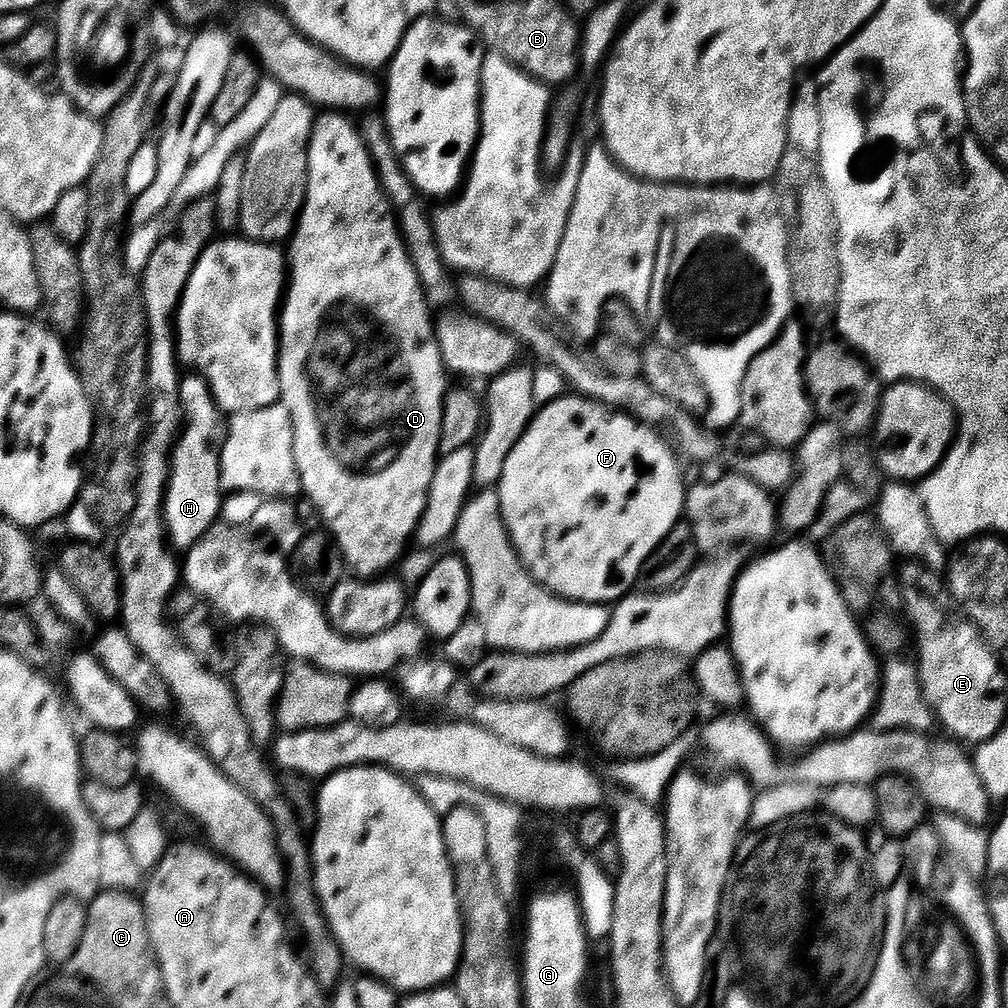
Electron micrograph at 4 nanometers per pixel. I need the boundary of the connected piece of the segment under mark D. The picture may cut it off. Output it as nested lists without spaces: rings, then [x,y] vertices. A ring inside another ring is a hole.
[[[324,114],[317,119],[316,125],[312,127],[312,137],[308,143],[308,189],[304,199],[304,208],[300,211],[300,219],[296,221],[296,231],[290,237],[290,243],[286,248],[286,268],[287,284],[282,307],[278,313],[278,339],[280,342],[280,361],[278,362],[278,374],[280,375],[280,395],[283,407],[286,409],[288,417],[292,419],[292,429],[294,430],[294,462],[300,475],[300,487],[303,495],[316,507],[320,513],[323,527],[330,533],[335,547],[344,555],[344,560],[353,568],[355,575],[360,578],[380,578],[385,575],[387,568],[392,568],[400,560],[400,555],[408,548],[408,540],[415,537],[416,527],[420,525],[420,519],[426,508],[428,495],[430,494],[430,482],[434,482],[434,470],[441,457],[440,455],[440,435],[442,434],[442,414],[444,413],[444,397],[450,391],[449,377],[446,375],[444,359],[440,353],[440,347],[436,341],[436,325],[434,316],[431,316],[430,305],[424,288],[420,284],[418,274],[414,270],[412,260],[408,257],[408,251],[404,249],[404,237],[400,234],[400,225],[396,218],[396,213],[388,202],[388,196],[382,190],[379,178],[376,177],[376,168],[372,164],[370,154],[366,150],[366,142],[360,136],[359,127],[355,123],[351,124],[349,117],[344,114]]]

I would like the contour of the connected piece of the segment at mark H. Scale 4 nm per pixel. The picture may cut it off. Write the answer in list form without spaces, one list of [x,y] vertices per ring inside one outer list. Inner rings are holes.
[[[188,374],[181,379],[180,408],[184,412],[183,427],[172,450],[172,473],[168,476],[168,492],[164,496],[164,526],[171,547],[187,550],[222,516],[220,452],[216,448],[216,439],[222,436],[222,413],[210,386],[199,374]]]

